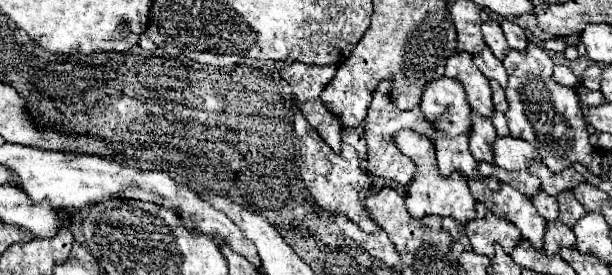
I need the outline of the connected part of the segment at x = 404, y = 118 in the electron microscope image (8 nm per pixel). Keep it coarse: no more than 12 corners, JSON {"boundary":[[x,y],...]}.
{"boundary":[[378,84],[364,118],[364,170],[406,186],[416,166],[392,134],[430,132],[420,106],[402,112]]}

